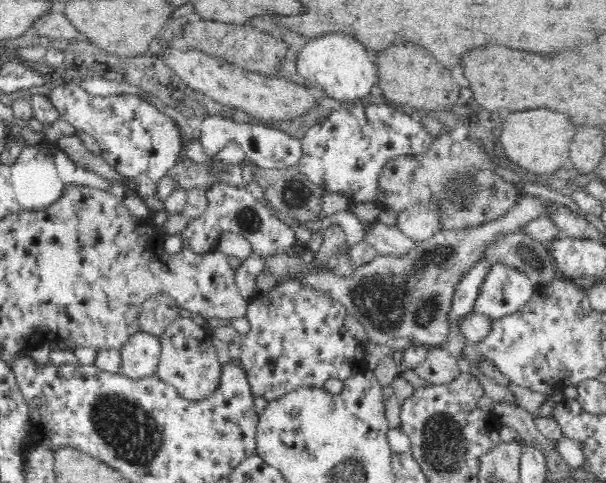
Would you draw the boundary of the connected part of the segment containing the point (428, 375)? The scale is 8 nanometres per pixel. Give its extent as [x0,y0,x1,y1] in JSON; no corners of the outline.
[412,347,463,385]

